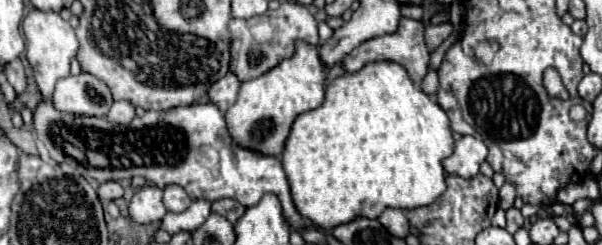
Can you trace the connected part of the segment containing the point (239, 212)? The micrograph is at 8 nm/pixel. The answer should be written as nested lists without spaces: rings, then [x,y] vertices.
[[[223,198],[223,200],[213,202],[211,210],[221,214],[221,216],[225,216],[231,224],[235,224],[243,216],[243,212],[245,212],[245,208],[237,200],[233,200],[233,198]]]

